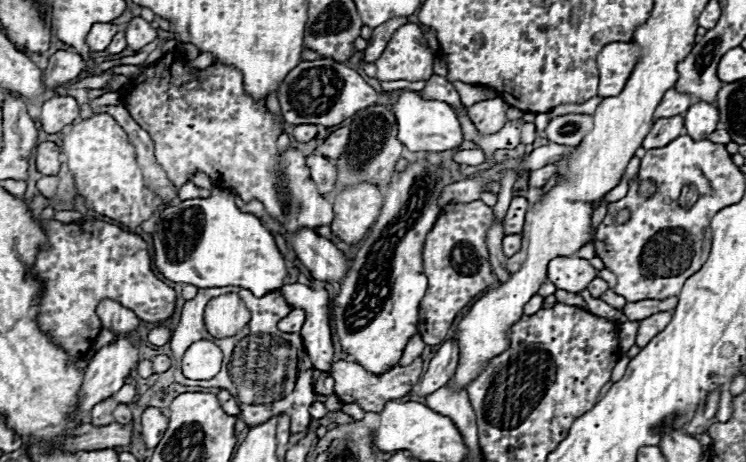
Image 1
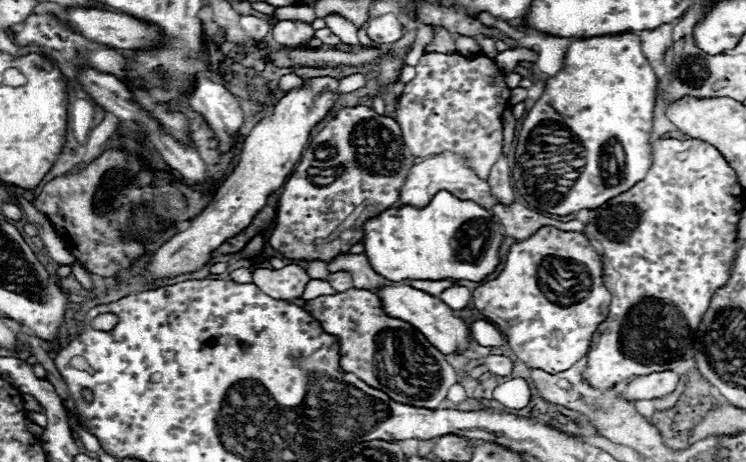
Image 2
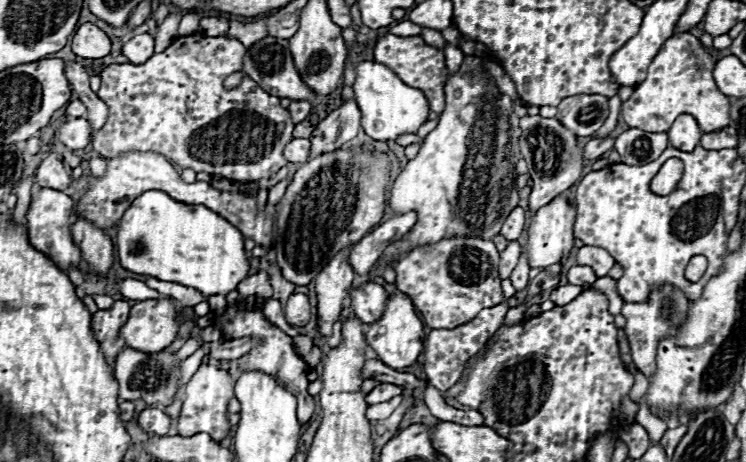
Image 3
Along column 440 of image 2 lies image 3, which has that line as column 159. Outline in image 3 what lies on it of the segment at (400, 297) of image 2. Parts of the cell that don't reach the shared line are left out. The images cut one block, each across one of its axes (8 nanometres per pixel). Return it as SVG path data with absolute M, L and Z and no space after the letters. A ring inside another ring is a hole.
M144 300L132 306L120 336L126 346L144 354L158 354L170 346L178 334L180 318L172 300Z

